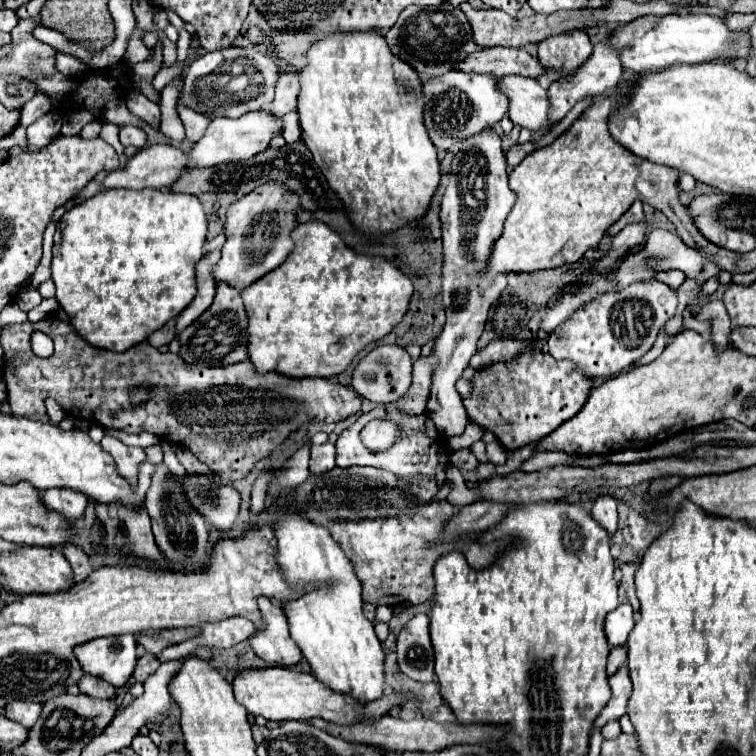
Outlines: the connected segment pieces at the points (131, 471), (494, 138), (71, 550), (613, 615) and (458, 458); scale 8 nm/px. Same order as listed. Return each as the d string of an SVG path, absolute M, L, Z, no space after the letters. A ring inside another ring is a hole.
M104 436L100 446L116 460L118 472L128 476L128 480L136 480L136 464L146 460L146 452L144 448L136 448L136 446L126 446L120 440L112 438L112 436Z
M484 128L482 132L464 138L464 150L460 150L452 160L452 172L448 178L448 186L442 196L440 204L440 222L442 222L442 240L444 240L444 266L442 266L442 296L444 296L444 308L446 308L446 326L442 334L436 338L432 354L436 356L436 368L432 374L432 390L428 398L428 414L432 420L436 420L436 428L444 432L444 436L458 436L464 432L464 426L468 422L466 408L462 404L462 398L456 390L456 380L462 376L462 372L468 368L470 358L476 354L476 340L482 334L488 308L495 303L506 288L504 276L497 276L492 284L484 284L476 276L476 268L484 264L484 256L488 256L488 248L492 248L492 240L500 236L506 216L510 214L512 206L516 202L516 192L508 186L508 172L506 172L506 156L502 152L502 138L492 130Z
M66 544L66 546L62 546L62 554L64 554L66 560L72 564L76 582L82 582L82 580L92 572L92 566L90 566L90 562L88 562L88 556L86 556L78 546Z
M620 604L616 610L612 610L606 616L604 632L608 638L610 646L622 646L628 640L630 630L634 628L634 618L632 618L632 606L630 604Z
M468 448L454 452L452 458L450 458L450 462L452 462L458 470L474 470L474 468L478 466L478 460L474 458L474 454L472 454Z

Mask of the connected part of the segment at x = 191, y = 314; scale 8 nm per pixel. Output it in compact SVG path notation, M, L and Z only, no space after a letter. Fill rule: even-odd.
M214 250L206 254L198 264L196 264L196 282L198 282L198 294L192 300L192 304L178 316L176 320L176 334L180 334L186 326L190 326L214 300L216 294L216 280L212 276L212 268L220 260L220 252Z

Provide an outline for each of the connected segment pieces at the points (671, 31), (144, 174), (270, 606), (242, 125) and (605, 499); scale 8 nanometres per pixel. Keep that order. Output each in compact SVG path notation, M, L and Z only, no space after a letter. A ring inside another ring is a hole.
M668 14L668 16L640 16L632 20L630 24L616 30L616 44L620 44L620 56L622 64L628 72L640 74L650 72L652 68L668 68L672 64L700 64L710 60L722 60L730 62L734 60L746 60L752 52L752 38L748 32L732 32L724 18L710 16L710 14Z
M154 144L154 146L142 148L132 158L128 158L124 168L116 168L116 170L108 172L108 176L104 178L104 186L106 188L132 188L132 190L142 190L144 186L146 188L164 188L178 180L180 168L184 168L182 150L178 150L170 144Z
M258 596L258 608L262 614L262 628L250 638L252 650L266 662L278 666L294 666L302 660L300 648L288 634L288 622L284 620L284 612L280 604L268 600L266 596Z
M258 110L258 112L248 112L236 120L232 118L214 118L204 136L192 144L190 152L188 152L188 164L184 168L184 172L190 170L200 170L200 168L210 168L214 164L222 164L222 162L232 162L232 160L248 160L252 158L256 152L262 152L264 148L268 148L270 138L274 134L280 134L282 130L282 122L276 120L270 112Z
M610 494L598 496L592 504L592 516L600 520L600 526L604 526L610 534L616 532L616 522L618 522L618 512L616 512L616 498Z

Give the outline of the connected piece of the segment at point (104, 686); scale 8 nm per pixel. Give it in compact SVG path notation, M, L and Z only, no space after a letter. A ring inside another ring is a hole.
M84 674L78 688L80 688L80 692L94 696L94 698L114 698L114 694L116 694L116 688L112 684L108 684L104 678L92 676L92 674Z

